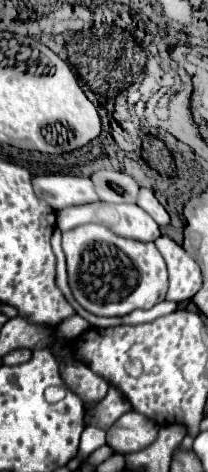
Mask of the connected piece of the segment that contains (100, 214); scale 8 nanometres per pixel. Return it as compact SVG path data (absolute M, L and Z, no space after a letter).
M89 202L89 204L81 204L81 206L69 206L69 208L63 208L63 210L57 212L57 228L61 232L67 232L67 230L77 228L77 226L83 226L83 224L91 224L91 222L109 228L117 236L139 240L139 242L155 242L161 236L159 226L155 224L155 220L149 214L145 214L145 210L141 210L137 204Z

